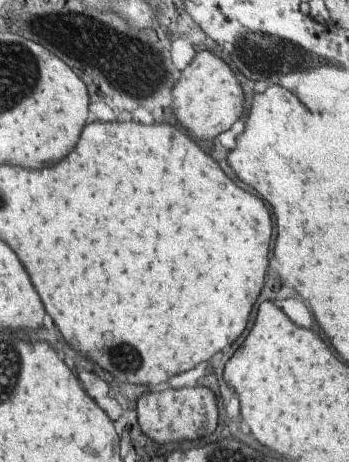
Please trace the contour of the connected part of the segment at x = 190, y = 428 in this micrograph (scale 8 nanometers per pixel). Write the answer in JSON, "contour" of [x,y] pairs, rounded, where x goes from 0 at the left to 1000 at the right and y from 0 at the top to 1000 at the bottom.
{"contour":[[[587,838],[479,842],[461,851],[427,848],[395,864],[390,890],[401,931],[453,961],[585,948],[607,939],[625,918],[625,874],[616,855]]]}

